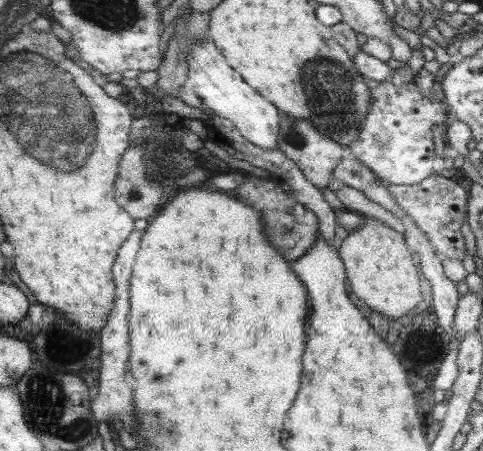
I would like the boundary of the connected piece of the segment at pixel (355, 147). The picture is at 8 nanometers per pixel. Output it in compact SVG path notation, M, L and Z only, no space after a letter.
M381 81L379 85L370 88L372 100L370 100L370 110L363 122L359 123L359 138L355 142L349 143L346 149L355 157L364 167L371 169L373 175L386 185L414 185L425 180L431 172L435 154L433 154L433 126L444 125L450 122L451 110L449 110L445 101L439 100L435 94L429 93L425 97L419 91L415 83L409 82L395 87L391 81Z

